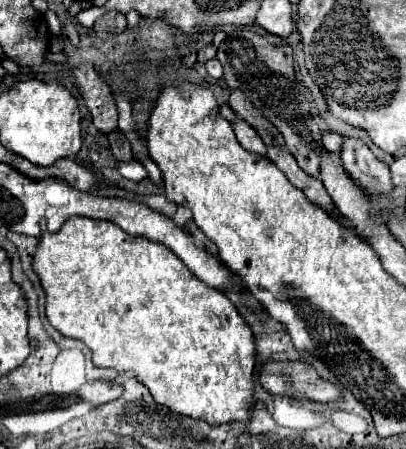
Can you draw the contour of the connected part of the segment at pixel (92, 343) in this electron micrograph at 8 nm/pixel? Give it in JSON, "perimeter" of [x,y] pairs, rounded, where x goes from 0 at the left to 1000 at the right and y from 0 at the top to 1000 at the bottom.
{"perimeter":[[[170,483],[160,501],[140,519],[111,519],[111,528],[96,528],[91,559],[81,568],[76,586],[81,604],[91,608],[106,648],[111,648],[111,702],[116,715],[160,751],[195,755],[204,759],[224,786],[229,786],[229,808],[239,817],[273,817],[293,831],[323,826],[352,857],[367,862],[372,880],[382,893],[426,920],[466,924],[475,933],[505,933],[525,947],[544,942],[574,942],[574,938],[613,938],[613,915],[618,915],[618,893],[623,893],[623,817],[628,817],[628,755],[613,733],[613,724],[599,715],[589,702],[584,684],[559,666],[554,653],[534,644],[515,644],[515,635],[495,635],[466,599],[441,581],[441,572],[406,546],[392,546],[387,537],[367,537],[357,528],[323,528],[313,523],[288,497],[278,492],[219,492],[219,483]]]}

